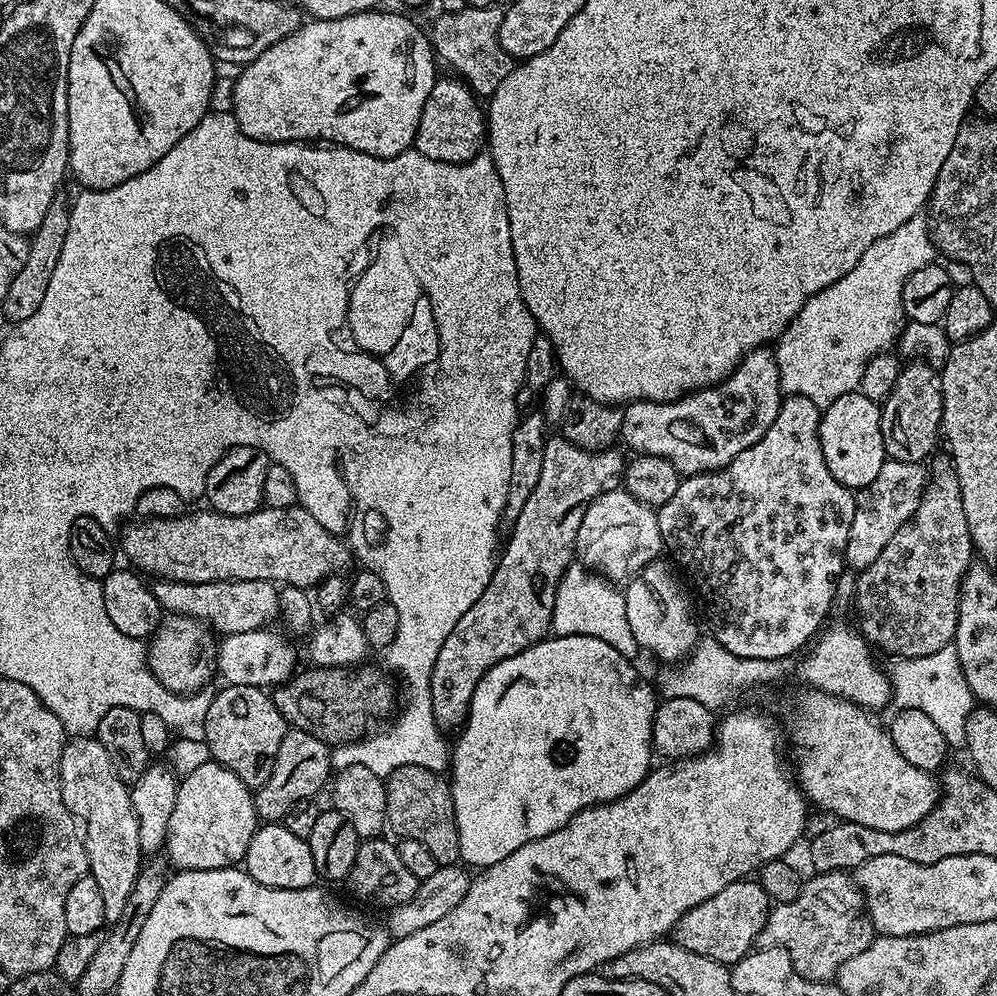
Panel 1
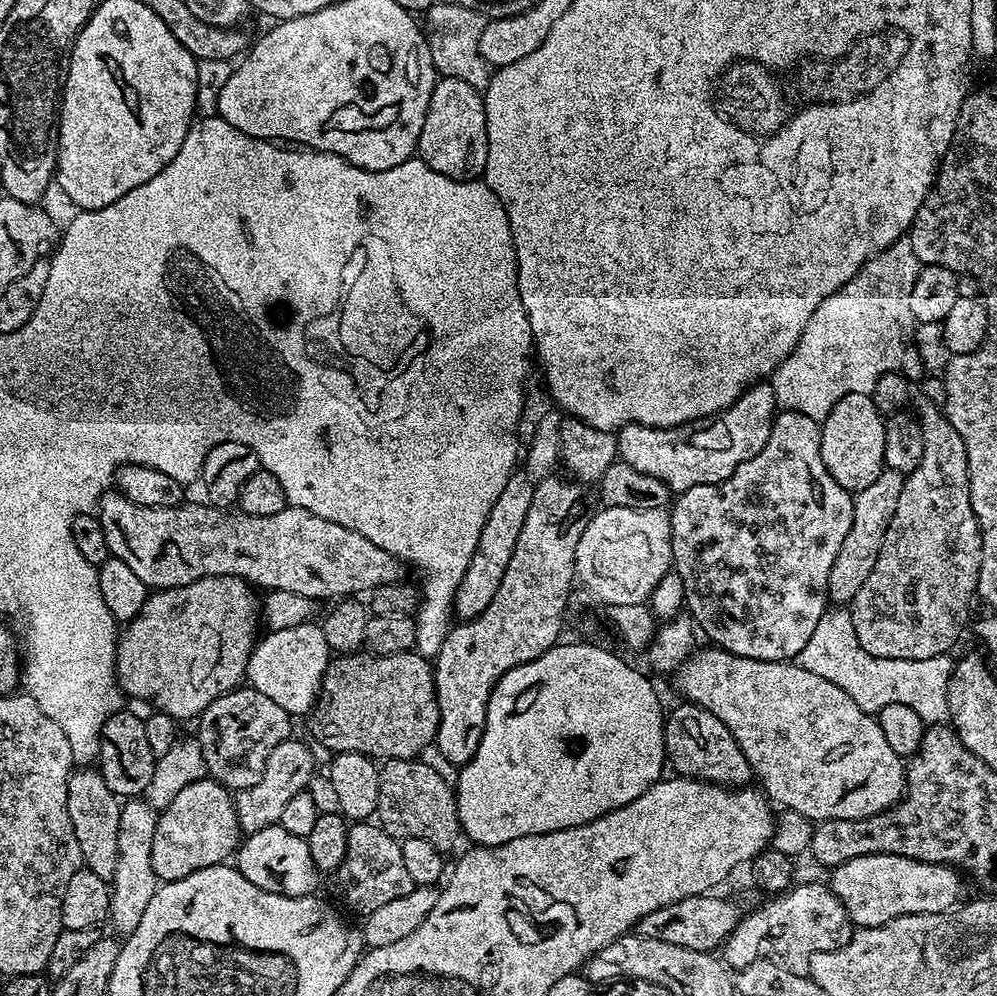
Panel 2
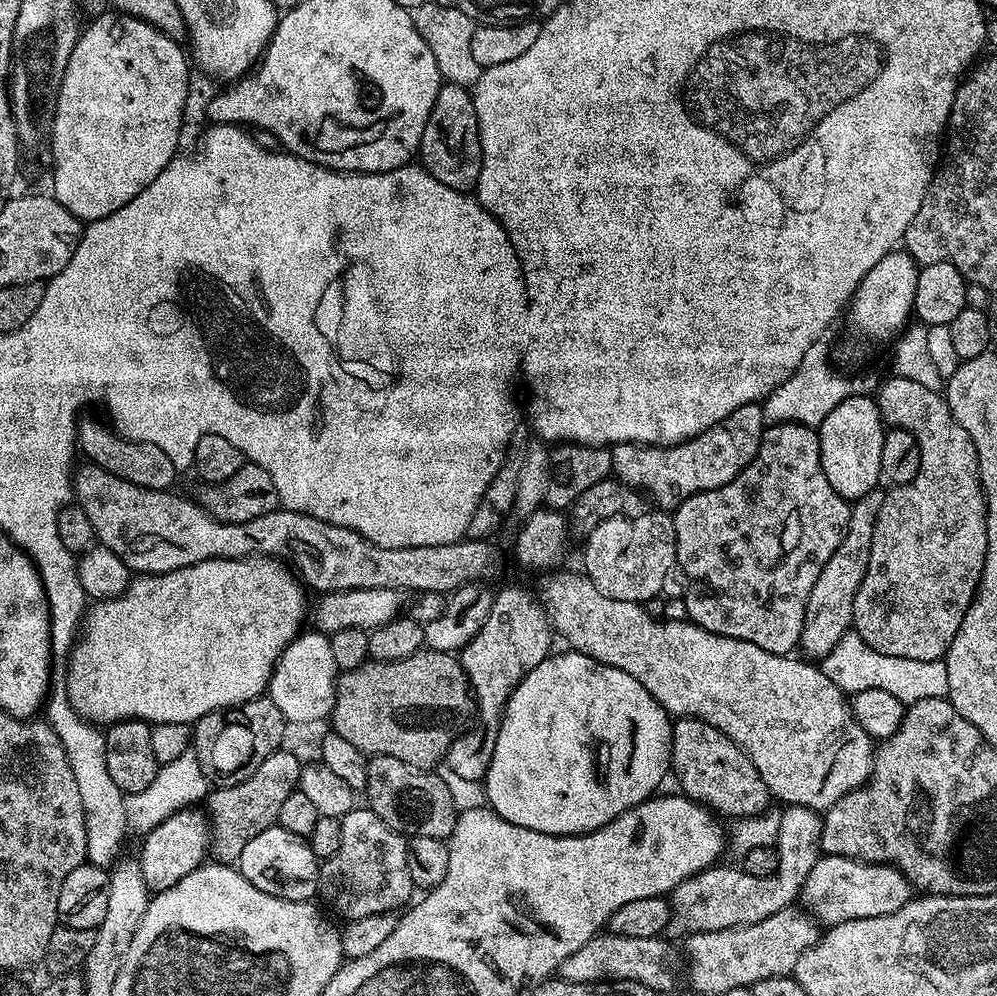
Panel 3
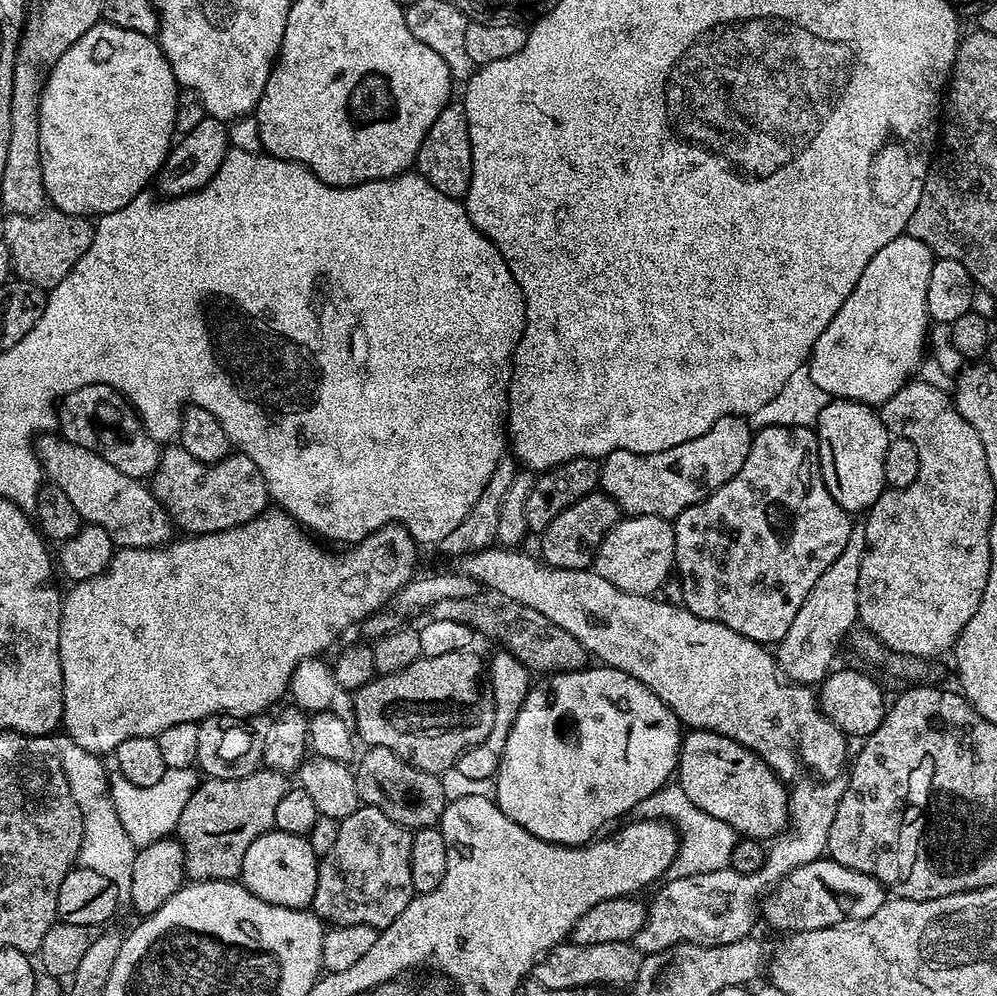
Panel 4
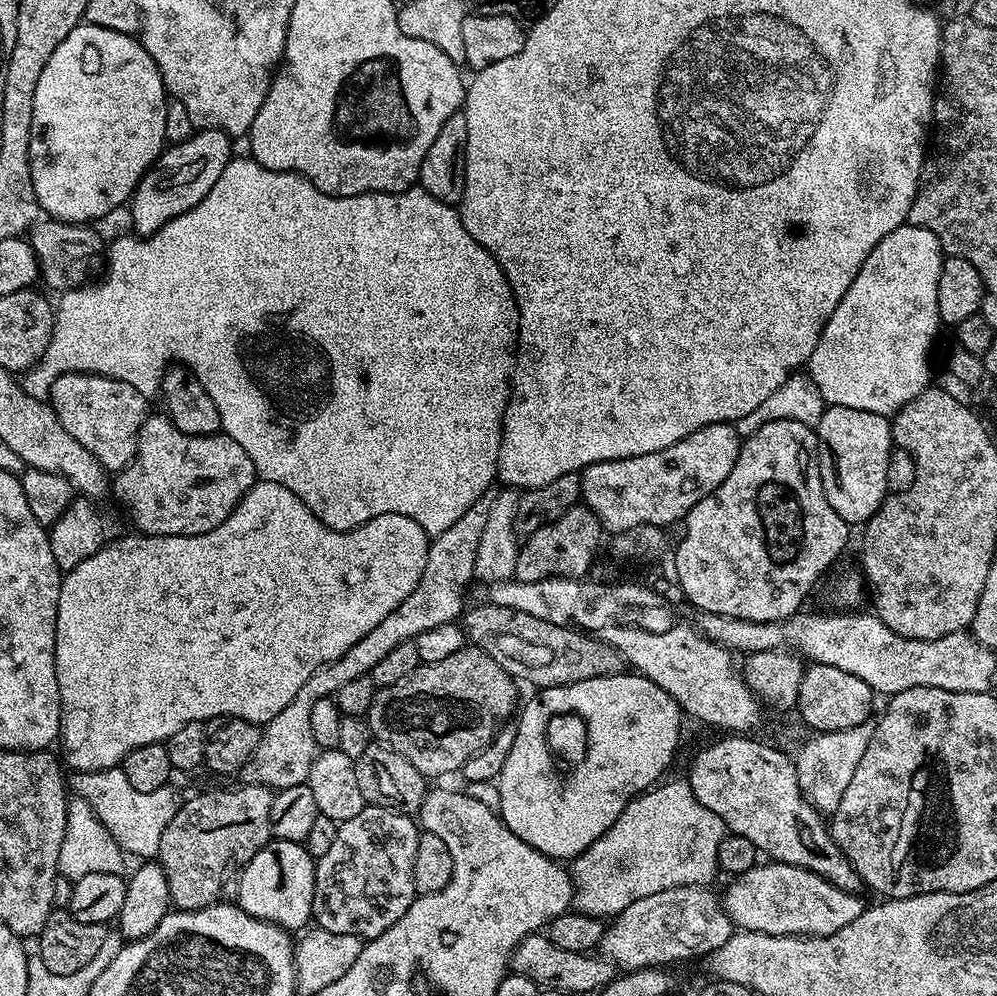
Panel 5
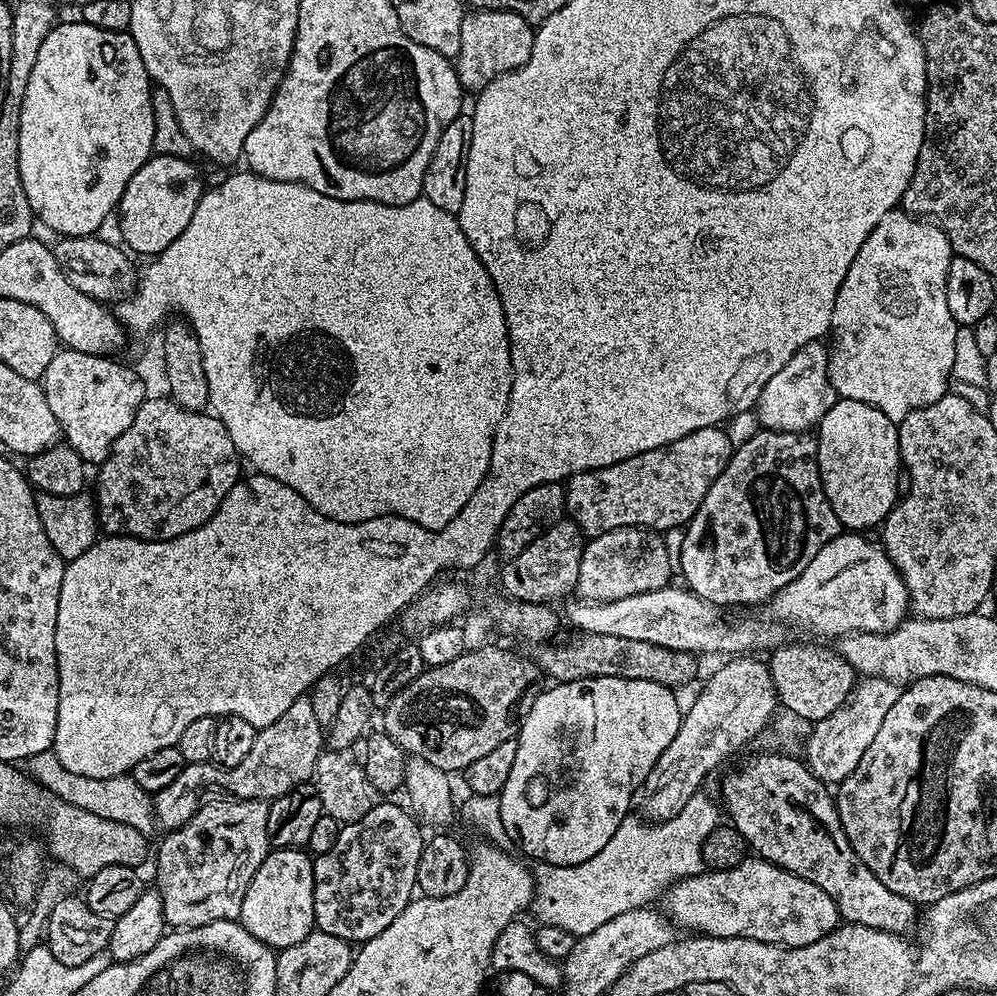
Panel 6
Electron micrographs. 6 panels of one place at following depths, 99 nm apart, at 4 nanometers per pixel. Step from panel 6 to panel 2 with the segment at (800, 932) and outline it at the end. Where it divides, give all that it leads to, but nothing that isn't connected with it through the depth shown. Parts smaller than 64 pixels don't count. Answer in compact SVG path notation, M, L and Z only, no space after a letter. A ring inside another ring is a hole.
M870 854L862 858L850 858L850 862L842 862L837 868L831 869L830 876L831 890L842 902L842 906L846 906L848 916L856 928L882 926L906 914L948 912L961 903L960 895L964 892L964 883L966 884L965 877L947 864L924 864L920 860L894 854Z

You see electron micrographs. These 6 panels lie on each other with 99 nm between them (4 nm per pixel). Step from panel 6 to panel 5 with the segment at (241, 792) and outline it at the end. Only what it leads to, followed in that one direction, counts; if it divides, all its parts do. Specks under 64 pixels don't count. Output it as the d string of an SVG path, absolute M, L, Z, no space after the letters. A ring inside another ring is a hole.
M481 498L474 502L474 506L470 506L470 510L466 510L466 514L462 514L462 518L458 518L458 522L454 522L454 526L450 526L450 530L442 530L442 534L431 537L426 554L426 570L422 570L422 578L414 594L410 594L410 598L406 598L398 610L390 610L390 614L386 614L386 618L382 618L382 622L378 622L378 626L374 626L366 638L358 638L358 642L354 642L354 646L350 646L350 650L342 654L340 660L314 670L314 674L306 678L302 690L294 694L290 706L286 706L282 714L263 725L252 759L242 770L243 783L261 784L273 790L306 784L310 766L318 753L310 727L314 702L318 702L318 698L332 696L354 678L369 675L374 666L378 666L378 662L382 662L382 658L394 650L394 646L402 646L402 642L407 640L415 641L418 634L434 630L434 626L451 624L461 619L466 608L464 590L474 580L475 554L478 552L482 530L485 529L488 505L489 501Z

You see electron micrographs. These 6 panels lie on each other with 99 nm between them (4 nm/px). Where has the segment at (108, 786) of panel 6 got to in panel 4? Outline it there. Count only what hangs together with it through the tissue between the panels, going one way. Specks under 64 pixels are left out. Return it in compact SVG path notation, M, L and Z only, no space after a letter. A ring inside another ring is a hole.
M195 767L174 770L169 768L162 774L162 779L155 786L134 786L134 782L126 782L119 774L110 780L114 810L118 810L118 819L126 829L130 842L139 850L150 846L150 842L169 839L178 826L178 818L182 818L182 810L186 810L186 802L190 802L190 794L202 782Z

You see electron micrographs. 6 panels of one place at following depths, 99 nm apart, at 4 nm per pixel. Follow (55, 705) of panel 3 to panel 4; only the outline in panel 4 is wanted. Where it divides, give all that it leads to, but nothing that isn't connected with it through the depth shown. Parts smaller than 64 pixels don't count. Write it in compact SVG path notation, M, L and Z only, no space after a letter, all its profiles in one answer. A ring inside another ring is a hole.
M67 734L57 735L55 741L62 762L62 774L66 774L66 783L70 786L70 794L74 794L74 802L78 802L78 810L82 810L79 867L94 870L94 874L102 874L102 878L110 878L116 889L126 894L138 849L126 835L126 829L118 819L118 810L114 810L110 776L104 773L104 764L100 761L103 759L95 752L82 750Z

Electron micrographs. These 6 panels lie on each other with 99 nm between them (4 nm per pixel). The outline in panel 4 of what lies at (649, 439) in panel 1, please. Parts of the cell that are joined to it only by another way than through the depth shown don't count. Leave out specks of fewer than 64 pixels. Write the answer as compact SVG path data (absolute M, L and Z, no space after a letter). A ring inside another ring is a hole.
M742 416L718 418L702 438L694 438L690 442L682 442L682 446L673 446L670 450L662 450L658 454L634 454L630 450L614 450L603 457L600 466L599 491L606 493L616 503L621 513L629 517L662 516L675 518L690 506L702 502L714 490L721 488L738 470L742 470L742 462L746 462L746 454L750 454L754 430L747 419Z

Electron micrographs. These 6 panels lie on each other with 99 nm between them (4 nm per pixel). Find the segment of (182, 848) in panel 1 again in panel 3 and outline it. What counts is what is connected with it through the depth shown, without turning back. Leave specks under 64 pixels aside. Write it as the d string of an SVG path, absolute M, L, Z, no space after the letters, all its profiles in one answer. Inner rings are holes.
M189 806L170 814L162 826L154 826L154 830L143 833L144 845L140 848L138 859L149 893L165 892L170 890L170 886L178 886L186 874L205 863L210 852L209 824L209 817L199 807Z

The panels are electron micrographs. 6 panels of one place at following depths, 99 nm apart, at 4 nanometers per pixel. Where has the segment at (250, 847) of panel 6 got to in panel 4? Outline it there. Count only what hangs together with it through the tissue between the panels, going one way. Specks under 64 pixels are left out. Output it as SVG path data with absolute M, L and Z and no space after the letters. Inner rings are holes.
M264 766L246 778L205 779L190 794L182 818L178 818L175 839L184 848L184 871L189 881L236 880L242 870L242 858L250 842L276 827L274 814L278 802L286 798L289 777Z

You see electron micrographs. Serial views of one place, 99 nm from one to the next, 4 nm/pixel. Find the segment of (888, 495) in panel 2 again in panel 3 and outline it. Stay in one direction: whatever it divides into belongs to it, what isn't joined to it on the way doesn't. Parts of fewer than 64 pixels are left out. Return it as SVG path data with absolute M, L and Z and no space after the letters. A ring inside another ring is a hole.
M873 490L865 496L859 496L851 505L848 533L842 538L838 550L830 554L830 562L822 566L822 574L818 574L818 582L814 582L814 590L810 590L810 598L806 602L806 618L798 645L805 657L823 658L830 654L839 639L852 628L854 598L862 578L866 578L870 546L874 542L874 526L878 522L878 512L882 510L884 498L883 491Z

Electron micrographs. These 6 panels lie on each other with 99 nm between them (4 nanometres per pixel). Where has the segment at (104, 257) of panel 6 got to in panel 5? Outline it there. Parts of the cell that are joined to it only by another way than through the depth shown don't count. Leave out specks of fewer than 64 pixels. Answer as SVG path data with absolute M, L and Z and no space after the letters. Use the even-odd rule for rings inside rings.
M51 218L41 219L33 224L30 229L30 243L36 255L36 264L40 267L39 279L41 281L45 280L52 288L60 288L59 290L79 288L89 283L90 277L93 275L91 272L99 264L101 267L102 257L106 252L105 241L100 241L99 234L92 228L95 227L83 224L68 224L65 220L53 220Z

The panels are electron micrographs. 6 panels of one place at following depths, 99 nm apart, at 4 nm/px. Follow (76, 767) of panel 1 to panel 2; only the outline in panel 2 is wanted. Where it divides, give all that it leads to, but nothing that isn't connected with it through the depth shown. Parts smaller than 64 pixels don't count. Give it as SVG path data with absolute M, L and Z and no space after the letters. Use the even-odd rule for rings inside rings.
M84 766L73 771L68 779L68 813L74 826L74 838L82 850L84 864L98 878L111 881L114 866L118 862L118 818L121 801L112 793L99 770Z

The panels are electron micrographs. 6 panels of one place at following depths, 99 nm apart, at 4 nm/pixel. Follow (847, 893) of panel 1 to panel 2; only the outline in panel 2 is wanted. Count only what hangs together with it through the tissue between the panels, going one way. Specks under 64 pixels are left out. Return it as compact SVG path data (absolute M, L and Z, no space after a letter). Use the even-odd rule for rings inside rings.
M797 883L775 898L768 898L761 908L741 919L740 925L722 945L722 959L729 969L739 970L765 958L781 964L790 974L808 976L814 954L840 948L852 936L854 925L846 906L824 884Z

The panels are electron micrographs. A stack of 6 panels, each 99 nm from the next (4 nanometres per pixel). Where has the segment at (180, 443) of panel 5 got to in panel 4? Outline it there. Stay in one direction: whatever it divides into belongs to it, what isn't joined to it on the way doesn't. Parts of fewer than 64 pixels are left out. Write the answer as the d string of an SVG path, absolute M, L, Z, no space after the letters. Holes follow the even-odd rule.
M165 447L156 473L150 478L150 487L156 501L172 517L173 525L184 531L181 533L193 536L237 528L270 508L266 478L262 478L262 470L243 454L229 454L217 464L207 464L194 458L185 448Z

